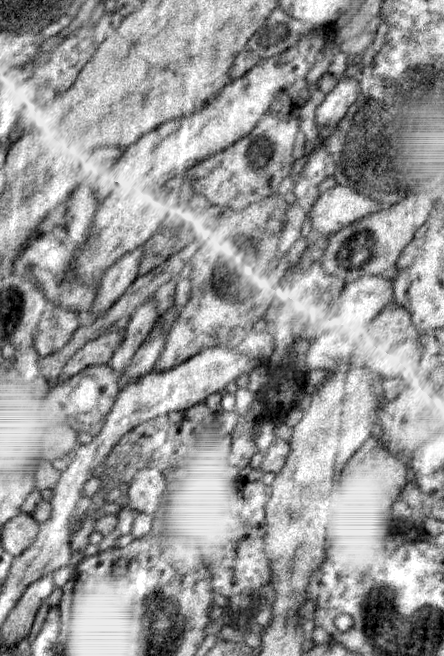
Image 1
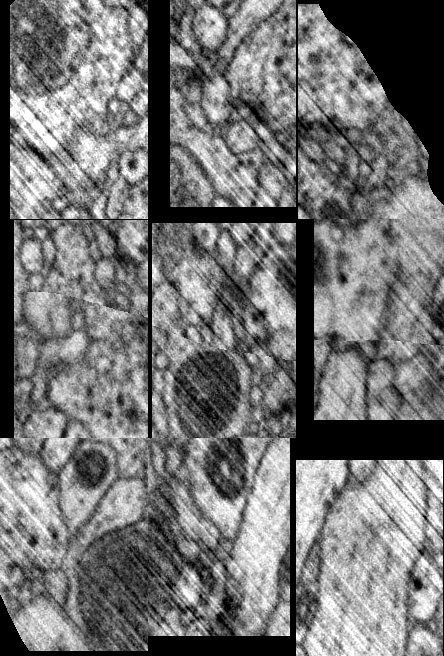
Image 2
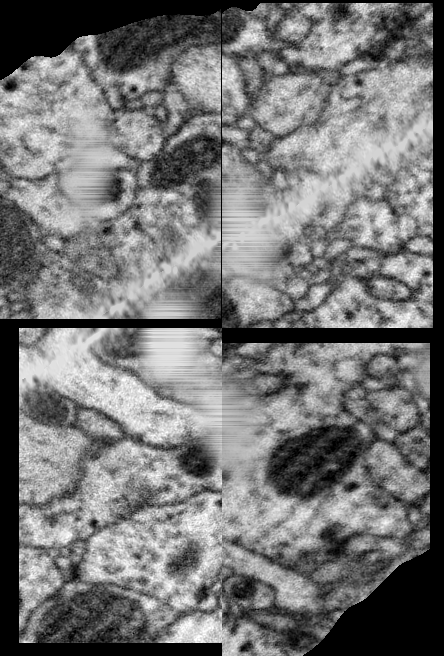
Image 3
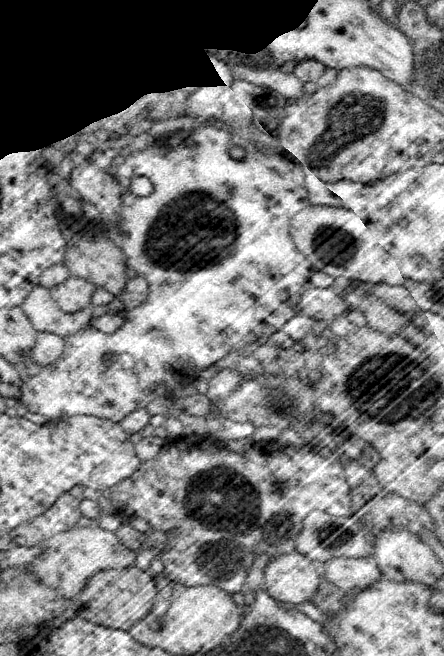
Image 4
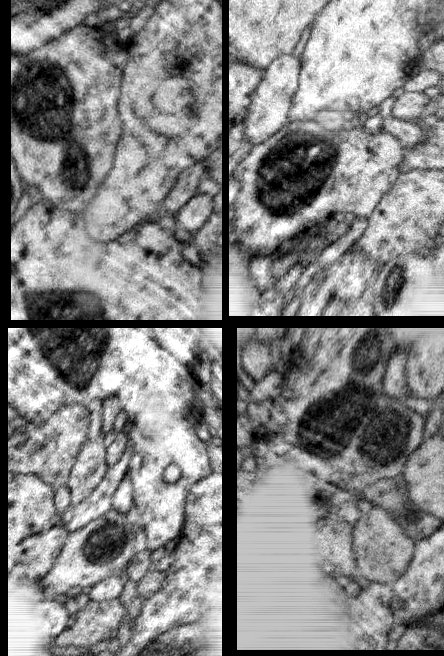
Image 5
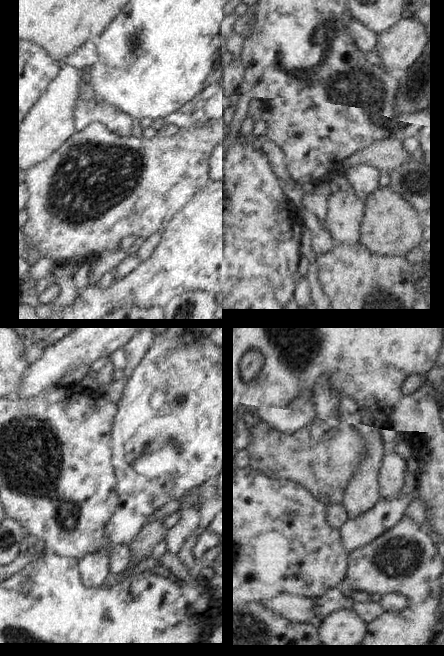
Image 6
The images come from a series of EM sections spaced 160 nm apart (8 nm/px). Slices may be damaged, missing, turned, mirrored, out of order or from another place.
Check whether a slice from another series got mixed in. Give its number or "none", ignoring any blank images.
none

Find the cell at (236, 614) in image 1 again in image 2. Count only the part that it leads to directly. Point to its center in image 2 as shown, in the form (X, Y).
(30, 181)

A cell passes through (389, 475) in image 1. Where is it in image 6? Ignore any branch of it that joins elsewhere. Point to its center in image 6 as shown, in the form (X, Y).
(390, 229)

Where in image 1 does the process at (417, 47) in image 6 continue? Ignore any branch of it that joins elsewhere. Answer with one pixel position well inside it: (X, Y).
(392, 326)

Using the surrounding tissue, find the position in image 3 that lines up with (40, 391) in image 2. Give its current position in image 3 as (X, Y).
(182, 129)

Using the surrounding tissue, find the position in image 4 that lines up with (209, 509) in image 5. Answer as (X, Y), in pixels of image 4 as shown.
(83, 437)

